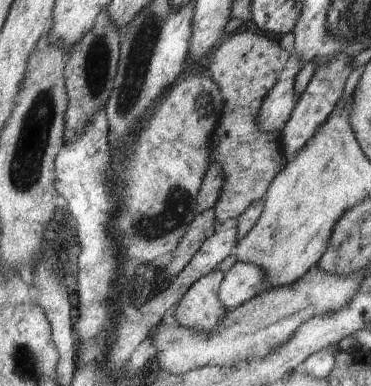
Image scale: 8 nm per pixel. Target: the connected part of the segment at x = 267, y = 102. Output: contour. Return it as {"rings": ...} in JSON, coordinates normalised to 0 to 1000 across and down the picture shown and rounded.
{"rings":[[[790,205],[744,210],[706,256],[695,288],[695,326],[712,342],[736,342],[747,360],[801,254],[790,238]]]}

